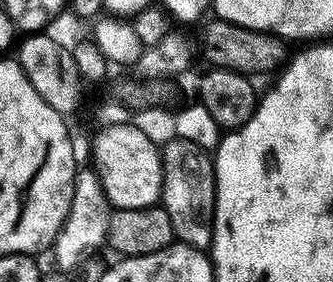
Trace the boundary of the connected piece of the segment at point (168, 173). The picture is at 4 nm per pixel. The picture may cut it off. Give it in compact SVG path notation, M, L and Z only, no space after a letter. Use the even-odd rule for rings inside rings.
M173 139L165 146L161 146L162 156L162 208L168 211L168 219L172 219L174 236L179 242L189 243L195 249L209 250L210 240L214 238L214 200L216 199L216 187L214 186L214 162L209 156L200 156L198 146L183 143L181 140Z

